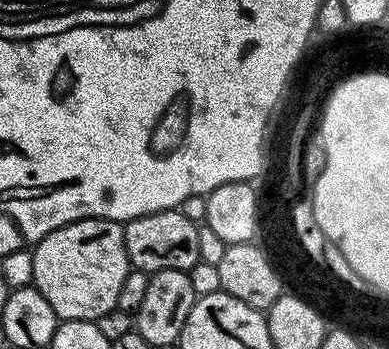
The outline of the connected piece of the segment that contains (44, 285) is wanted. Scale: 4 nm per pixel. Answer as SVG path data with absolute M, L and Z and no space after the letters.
M87 217L81 221L71 221L69 225L50 231L36 242L31 250L33 257L32 285L43 295L46 303L54 307L60 321L97 321L106 315L118 303L118 291L122 291L122 282L129 271L124 225L105 217Z

